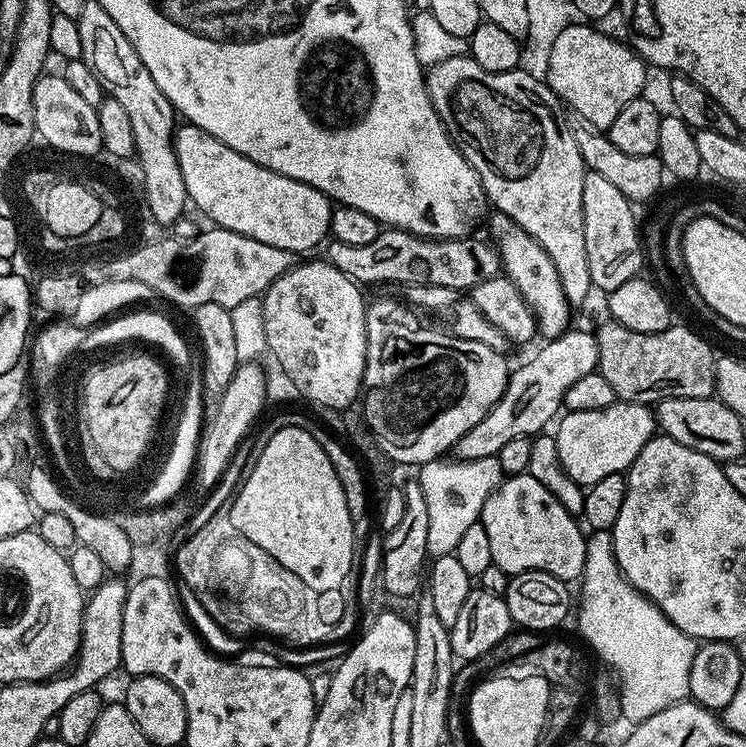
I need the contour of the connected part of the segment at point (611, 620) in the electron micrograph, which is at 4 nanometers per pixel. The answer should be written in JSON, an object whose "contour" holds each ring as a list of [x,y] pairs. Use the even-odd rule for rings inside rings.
{"contour":[[[608,530],[593,531],[586,539],[586,562],[580,587],[580,632],[584,640],[605,660],[607,667],[618,677],[622,710],[625,721],[639,722],[689,699],[690,668],[698,647],[697,641],[682,634],[649,602],[637,588],[624,577],[614,554],[612,533]]]}

